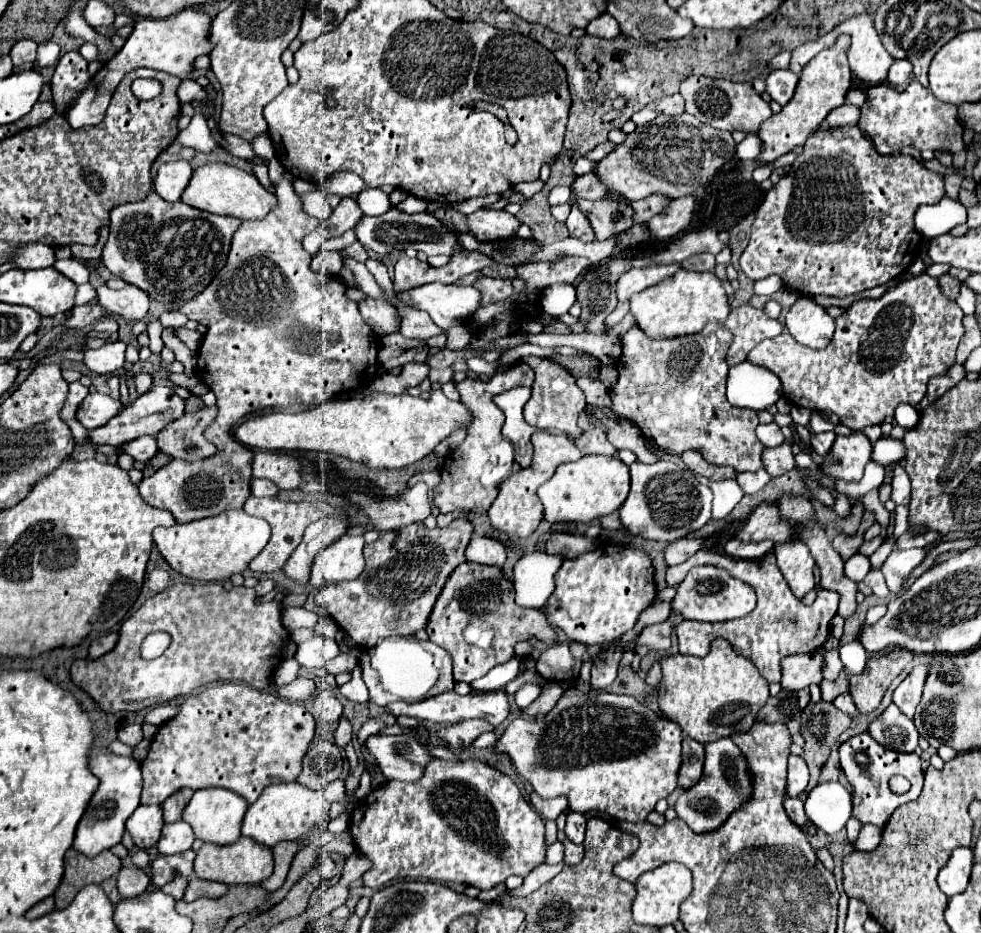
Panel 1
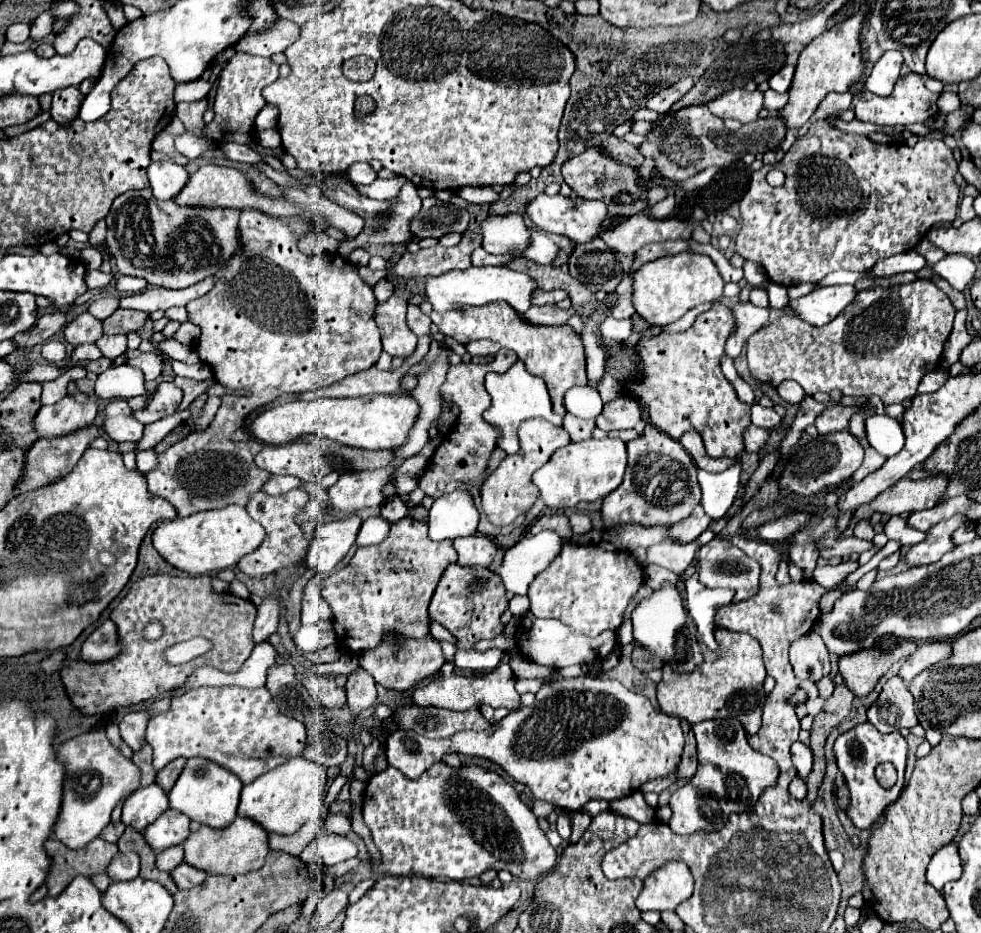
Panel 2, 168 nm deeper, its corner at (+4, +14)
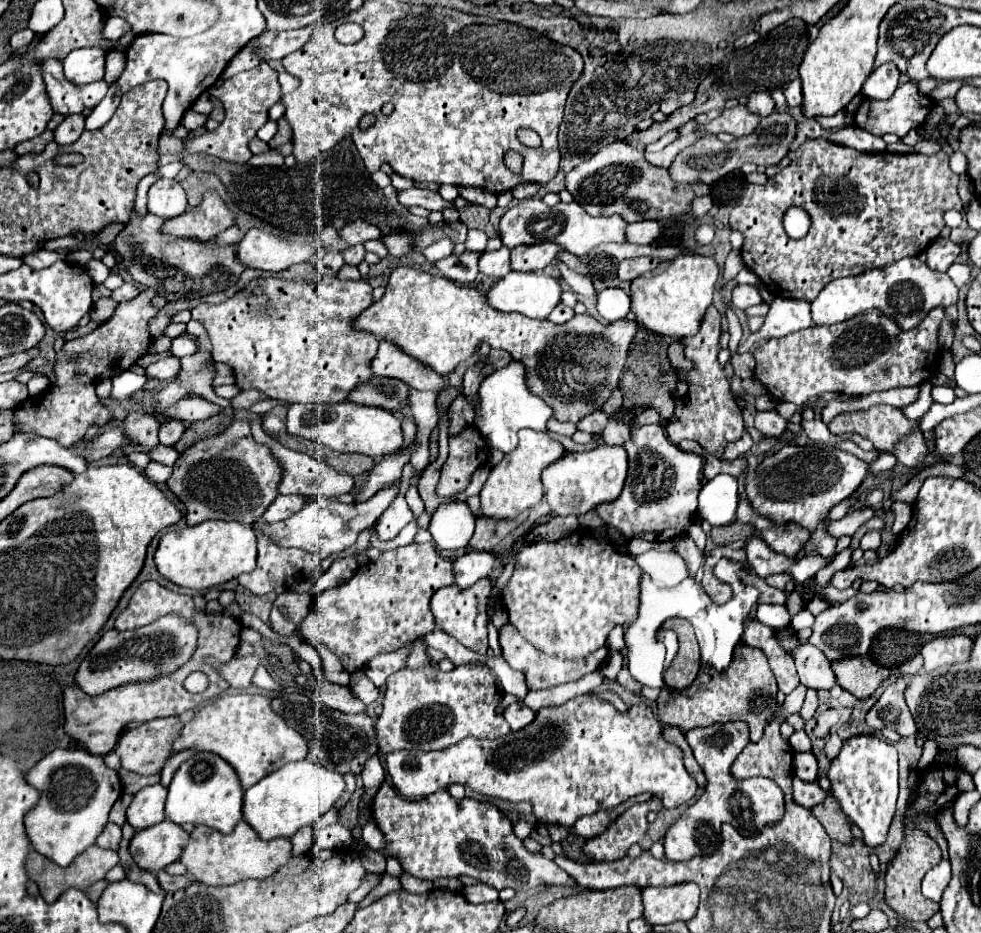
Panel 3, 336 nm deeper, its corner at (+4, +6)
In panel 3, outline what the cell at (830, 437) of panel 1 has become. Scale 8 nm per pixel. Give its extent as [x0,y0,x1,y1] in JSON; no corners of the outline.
[829,405,929,467]

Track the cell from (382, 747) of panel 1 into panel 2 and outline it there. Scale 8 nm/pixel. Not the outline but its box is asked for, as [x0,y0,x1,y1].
[385,675,685,809]

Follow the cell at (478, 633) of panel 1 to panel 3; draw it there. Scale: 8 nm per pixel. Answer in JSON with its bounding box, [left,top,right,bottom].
[431,579,491,655]

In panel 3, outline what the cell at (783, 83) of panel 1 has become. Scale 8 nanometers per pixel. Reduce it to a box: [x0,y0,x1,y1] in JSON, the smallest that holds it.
[783,79,803,107]

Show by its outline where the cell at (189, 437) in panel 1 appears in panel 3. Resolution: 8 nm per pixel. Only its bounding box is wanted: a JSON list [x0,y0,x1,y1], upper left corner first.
[231,389,267,409]

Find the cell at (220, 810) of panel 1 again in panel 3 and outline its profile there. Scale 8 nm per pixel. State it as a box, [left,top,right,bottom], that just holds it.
[165,753,243,833]

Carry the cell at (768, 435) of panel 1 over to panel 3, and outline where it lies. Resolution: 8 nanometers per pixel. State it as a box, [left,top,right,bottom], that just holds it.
[755,409,787,437]

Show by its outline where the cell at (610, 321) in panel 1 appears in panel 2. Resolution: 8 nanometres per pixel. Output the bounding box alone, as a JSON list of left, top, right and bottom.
[581,313,605,381]

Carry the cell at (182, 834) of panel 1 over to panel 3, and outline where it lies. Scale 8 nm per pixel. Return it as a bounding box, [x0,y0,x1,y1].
[129,821,189,873]

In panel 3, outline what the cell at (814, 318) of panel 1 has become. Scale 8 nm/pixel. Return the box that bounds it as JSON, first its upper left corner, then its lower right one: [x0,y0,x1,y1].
[811,257,957,331]

